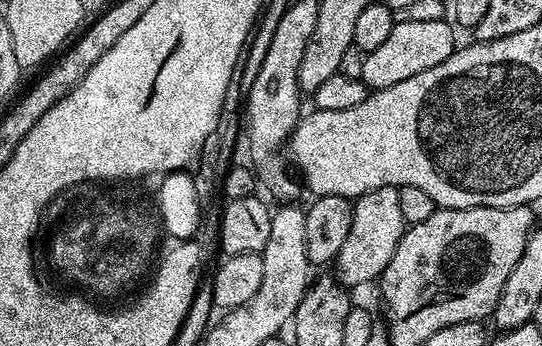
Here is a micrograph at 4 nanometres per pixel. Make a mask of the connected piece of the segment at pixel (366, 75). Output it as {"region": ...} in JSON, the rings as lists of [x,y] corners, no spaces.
{"region":[[[398,19],[391,35],[375,51],[365,53],[361,81],[366,89],[380,90],[395,86],[395,82],[404,82],[406,78],[415,78],[415,74],[423,74],[423,70],[431,70],[431,66],[439,66],[439,62],[443,62],[455,50],[453,32],[454,25],[448,19],[435,22],[407,22]]]}

